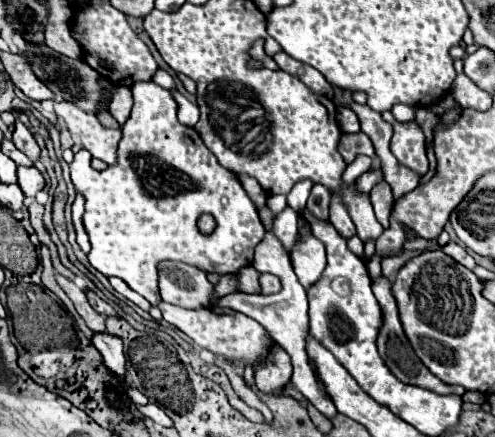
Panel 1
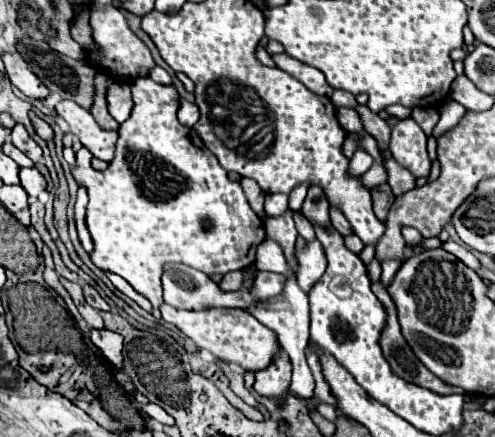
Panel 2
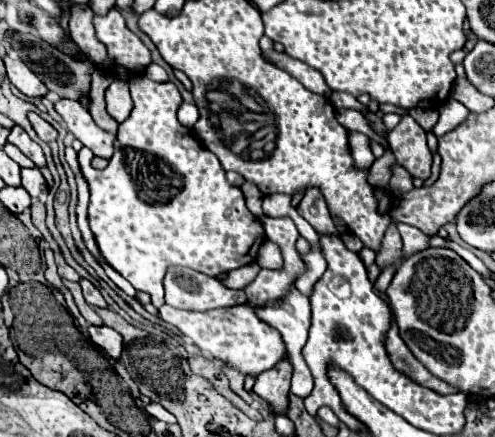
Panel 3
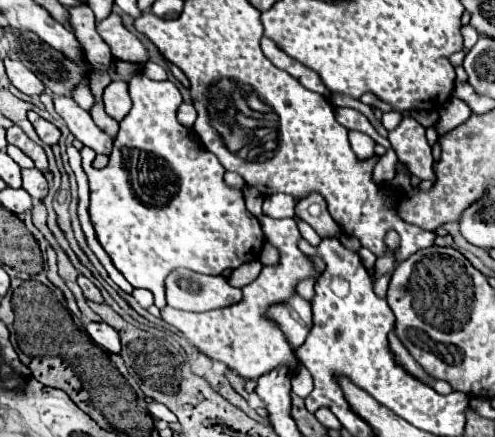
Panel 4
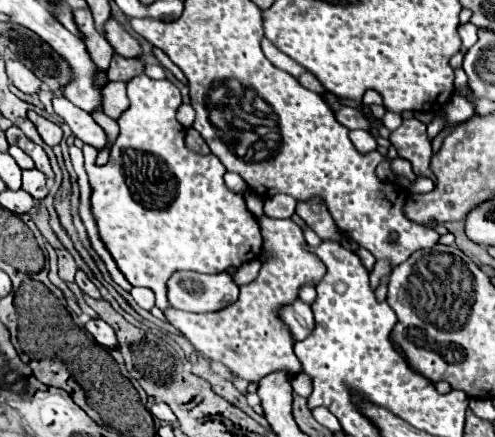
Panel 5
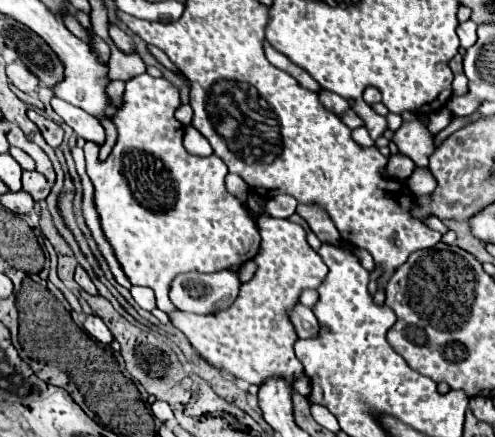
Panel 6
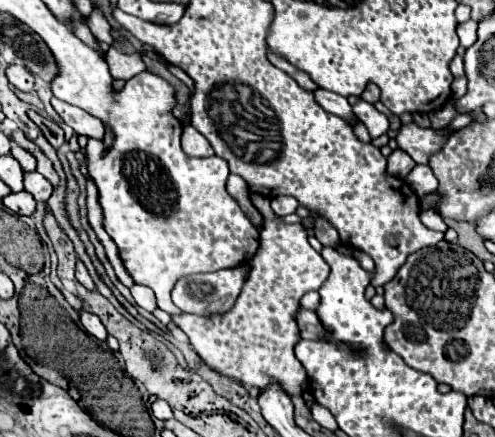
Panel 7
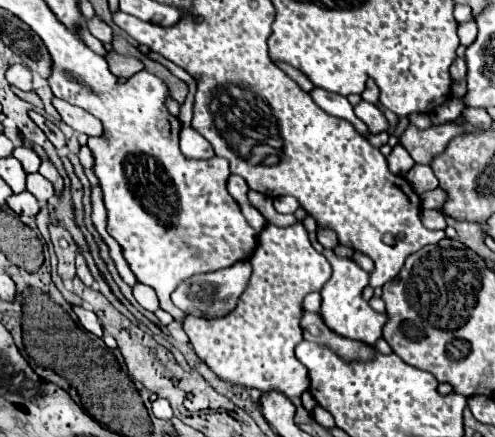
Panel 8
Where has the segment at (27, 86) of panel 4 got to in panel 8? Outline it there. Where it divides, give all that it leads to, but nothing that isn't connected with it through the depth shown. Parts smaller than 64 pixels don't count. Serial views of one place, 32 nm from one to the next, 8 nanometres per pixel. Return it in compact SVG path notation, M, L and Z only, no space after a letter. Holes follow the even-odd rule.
M22 64L10 66L8 72L6 72L6 78L8 78L8 82L12 86L16 86L16 88L20 88L24 92L32 90L32 72L26 66L22 66Z

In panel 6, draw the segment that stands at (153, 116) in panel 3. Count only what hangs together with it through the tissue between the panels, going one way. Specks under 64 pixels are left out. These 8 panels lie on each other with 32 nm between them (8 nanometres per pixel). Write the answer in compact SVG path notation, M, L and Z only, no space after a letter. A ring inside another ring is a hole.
M146 72L128 80L124 106L112 118L118 126L118 140L106 162L98 162L96 144L84 146L86 172L94 184L94 206L100 218L102 232L110 242L124 274L134 286L148 286L156 294L160 310L174 310L168 290L170 282L180 272L218 272L238 268L252 260L260 250L260 234L250 212L224 186L228 168L218 156L194 156L182 146L184 126L174 118L180 106L178 88L166 78L152 78Z

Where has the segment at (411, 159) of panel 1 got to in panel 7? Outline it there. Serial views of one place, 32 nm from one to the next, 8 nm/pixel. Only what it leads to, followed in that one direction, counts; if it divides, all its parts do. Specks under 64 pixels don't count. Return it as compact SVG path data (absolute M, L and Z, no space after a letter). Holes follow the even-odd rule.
M416 122L404 124L396 134L396 144L400 150L404 150L416 164L428 164L430 156L442 148L442 144L448 140L448 134L444 130L430 130L420 128Z

